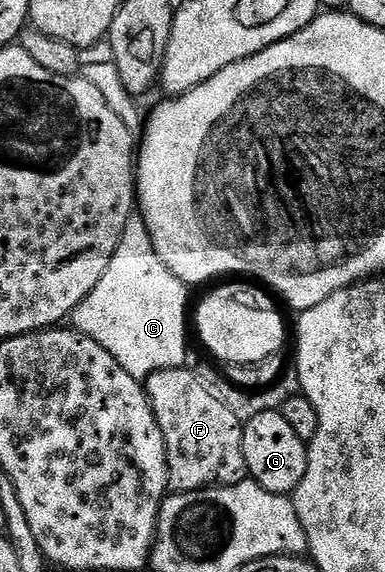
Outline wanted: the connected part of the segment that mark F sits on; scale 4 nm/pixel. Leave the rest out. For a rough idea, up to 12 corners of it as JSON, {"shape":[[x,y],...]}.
{"shape":[[190,368],[145,381],[168,489],[239,484],[244,421]]}

